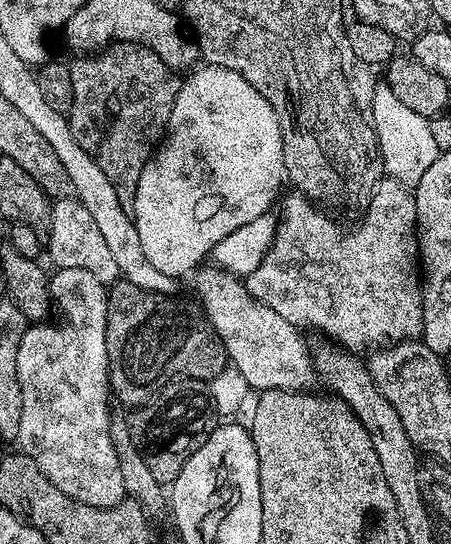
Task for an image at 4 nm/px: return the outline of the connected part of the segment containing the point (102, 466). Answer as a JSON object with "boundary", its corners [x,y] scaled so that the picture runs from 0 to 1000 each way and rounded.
{"boundary":[[[124,493],[113,502],[106,518],[106,535],[115,548],[122,572],[133,572],[142,579],[135,596],[118,592],[80,592],[55,601],[40,651],[35,653],[35,678],[40,680],[40,710],[49,717],[49,776],[40,783],[35,809],[47,816],[51,829],[71,840],[75,849],[84,849],[91,868],[137,908],[153,912],[171,928],[197,926],[204,938],[224,934],[248,934],[277,917],[275,895],[271,893],[271,864],[262,864],[262,835],[253,827],[253,813],[244,805],[244,776],[251,759],[239,757],[239,735],[244,737],[244,708],[239,704],[239,645],[235,643],[235,577],[239,575],[239,529],[200,496],[173,496],[171,493]]]}

